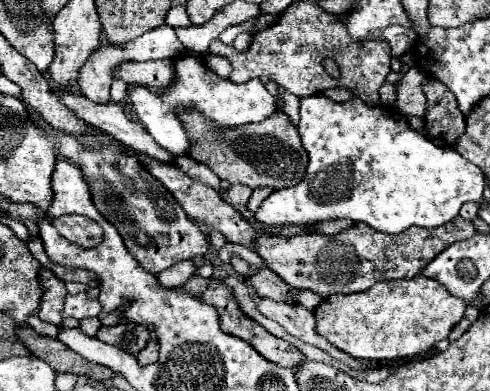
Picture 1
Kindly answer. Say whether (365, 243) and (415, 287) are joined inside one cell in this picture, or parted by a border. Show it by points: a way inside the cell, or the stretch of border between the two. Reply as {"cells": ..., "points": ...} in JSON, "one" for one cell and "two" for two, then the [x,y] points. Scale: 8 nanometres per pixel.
{"cells":"two","points":[[323,299],[329,298],[334,294],[364,292],[364,290],[368,290],[368,288],[371,288],[378,282],[410,279],[421,274]]}

